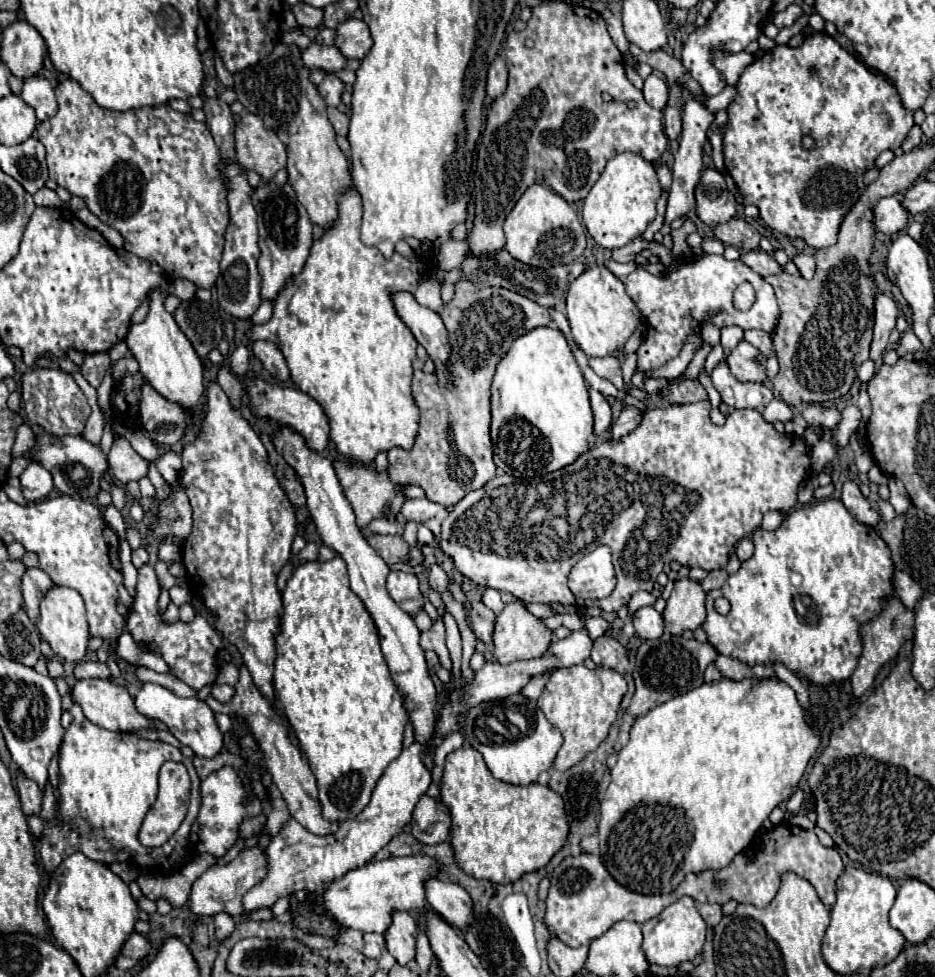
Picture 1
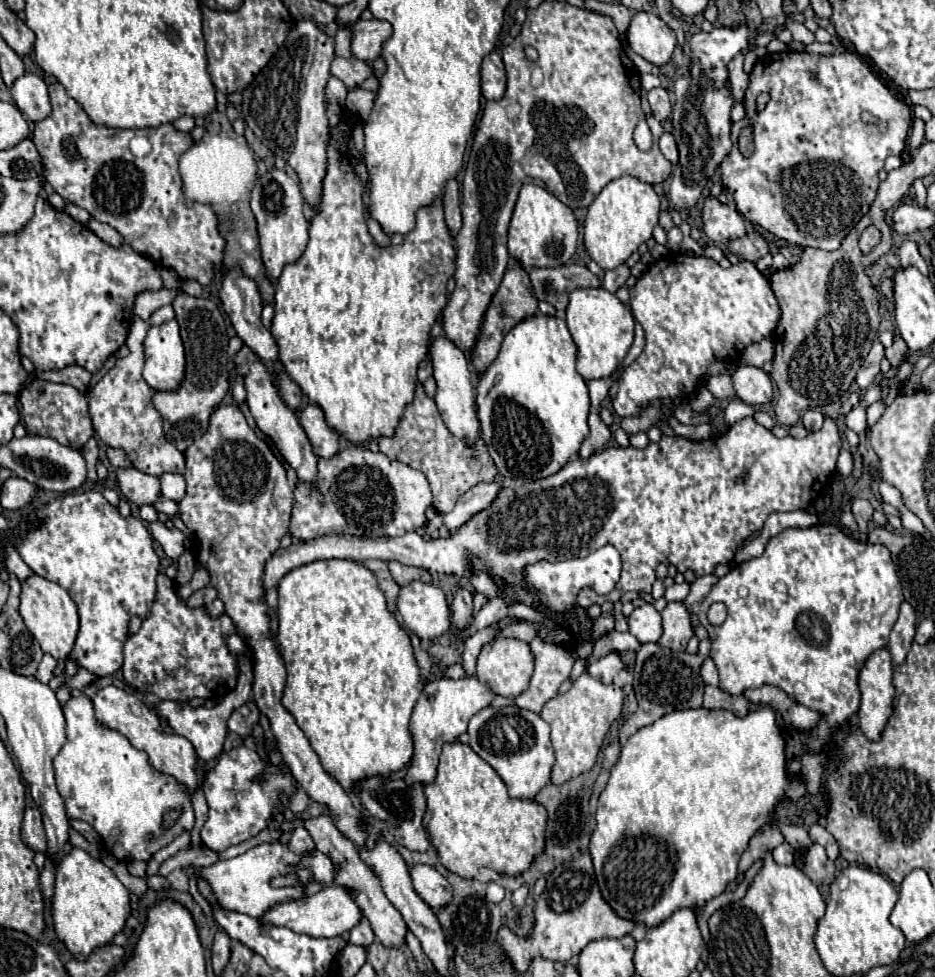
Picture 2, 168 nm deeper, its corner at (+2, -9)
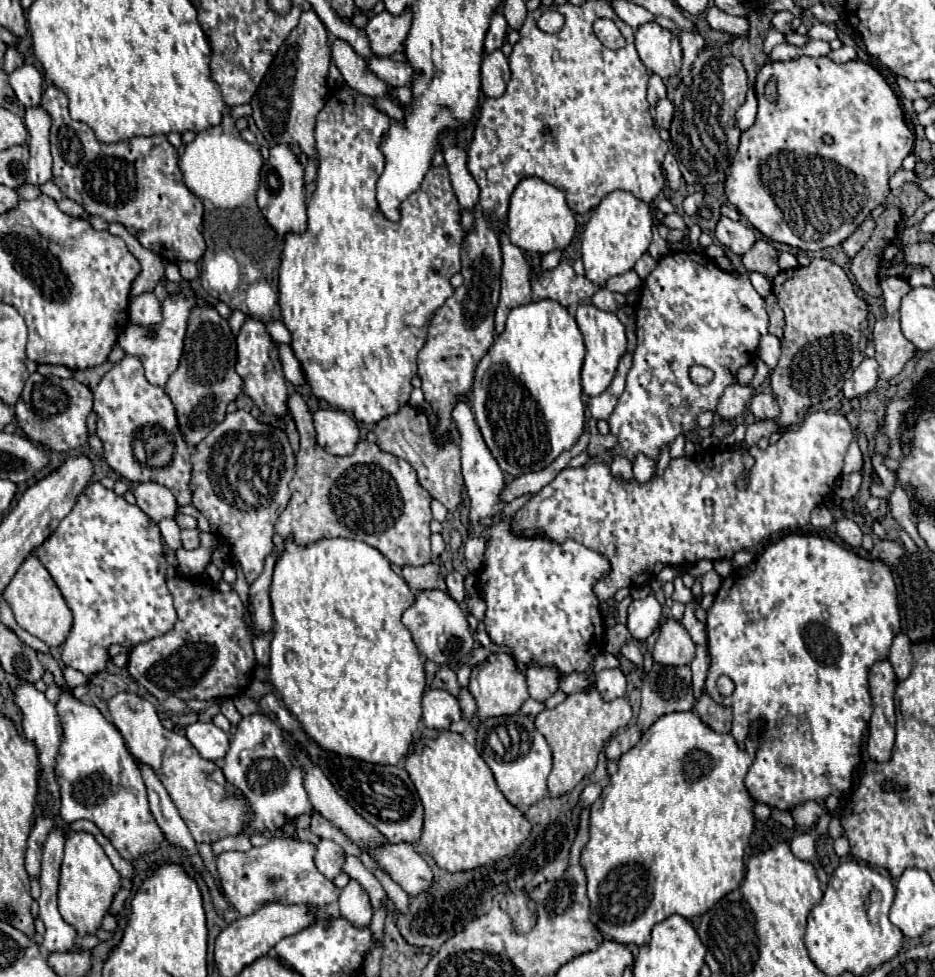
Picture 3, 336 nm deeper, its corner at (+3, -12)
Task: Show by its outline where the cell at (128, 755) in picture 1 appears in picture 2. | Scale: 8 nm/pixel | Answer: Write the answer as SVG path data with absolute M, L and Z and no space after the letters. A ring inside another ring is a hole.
M87 696L71 698L65 704L63 714L67 720L67 742L63 744L63 748L53 760L59 794L65 800L67 816L91 824L95 832L103 838L103 846L111 856L115 856L119 862L131 862L131 860L149 862L157 850L169 846L179 834L193 830L195 816L191 806L191 800L193 800L191 792L173 776L155 770L149 764L147 754L141 750L135 750L125 736L101 726L93 716L93 706ZM171 808L181 810L181 818L171 830L161 830L161 816L165 814L165 810L171 810Z

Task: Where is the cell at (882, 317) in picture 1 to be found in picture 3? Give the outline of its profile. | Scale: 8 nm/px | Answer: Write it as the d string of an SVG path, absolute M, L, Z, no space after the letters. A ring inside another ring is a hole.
M864 359L852 373L852 377L844 383L842 387L842 395L846 399L856 399L860 395L866 395L868 391L872 391L876 387L878 381L878 373L876 373L878 365L876 359Z

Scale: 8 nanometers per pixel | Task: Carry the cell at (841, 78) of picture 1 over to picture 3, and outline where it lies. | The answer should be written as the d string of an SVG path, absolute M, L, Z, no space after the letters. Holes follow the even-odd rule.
M800 57L800 59L792 59L792 61L770 61L766 63L756 77L756 97L758 97L758 117L756 123L742 133L740 139L740 147L738 153L730 165L730 175L726 179L726 197L732 205L738 207L738 211L768 239L778 241L778 243L786 243L790 247L802 249L802 251L822 251L828 247L836 247L840 245L844 239L848 239L858 227L860 223L872 213L872 209L876 209L878 205L884 203L886 195L890 193L890 177L902 167L902 161L912 153L914 149L914 133L906 127L904 121L904 113L900 107L898 97L894 95L894 91L890 89L890 85L886 83L886 79L868 63L864 61L848 61L848 63L834 63L828 57ZM770 77L778 79L778 103L770 103L764 101L764 85Z

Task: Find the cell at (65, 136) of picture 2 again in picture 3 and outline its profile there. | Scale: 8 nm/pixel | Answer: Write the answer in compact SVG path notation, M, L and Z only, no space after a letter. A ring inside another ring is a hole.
M48 85L42 95L42 107L52 117L50 129L50 151L54 159L52 179L60 191L80 203L90 215L98 215L108 223L122 223L126 229L150 251L158 253L170 263L178 261L200 261L204 255L204 237L202 237L202 201L184 185L182 171L178 167L178 151L170 145L166 135L152 137L134 137L120 143L100 143L94 137L94 131L80 121L74 121L68 113L68 97L54 85Z

